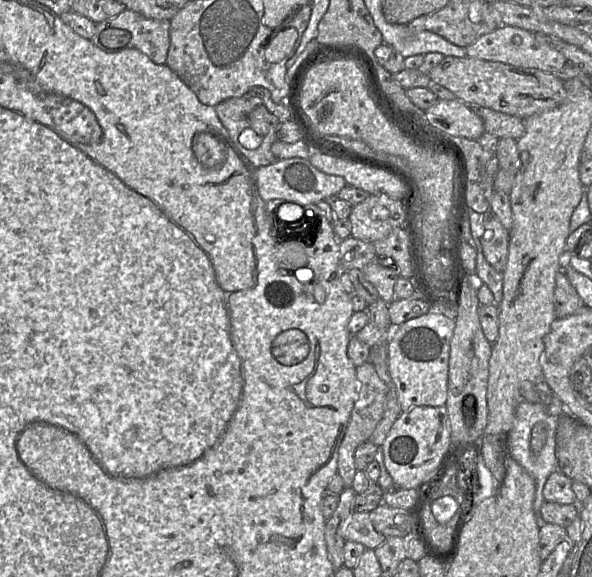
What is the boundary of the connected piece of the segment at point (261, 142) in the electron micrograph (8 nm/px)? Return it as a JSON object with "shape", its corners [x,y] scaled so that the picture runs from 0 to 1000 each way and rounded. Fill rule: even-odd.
{"shape":[[[414,165],[375,175],[361,187],[395,255],[424,289],[436,291],[466,277],[458,253],[470,241],[475,211],[448,185],[441,172]]]}

